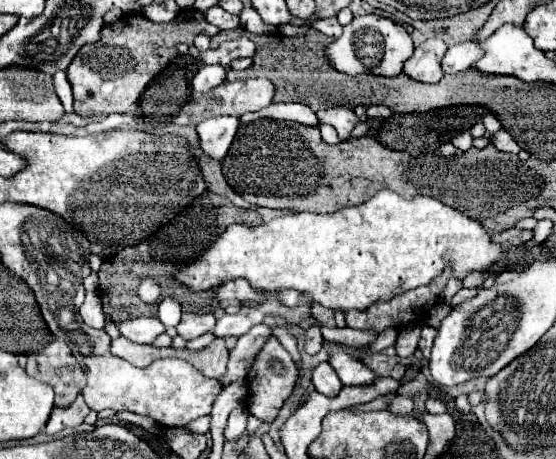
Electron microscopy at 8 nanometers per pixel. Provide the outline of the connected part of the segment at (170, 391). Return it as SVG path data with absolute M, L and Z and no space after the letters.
M97 357L97 363L85 363L87 385L83 387L85 403L93 411L115 409L133 411L155 419L163 427L181 427L197 417L209 415L215 397L221 391L217 379L203 377L195 367L181 359L157 359L149 367L139 369L125 359L117 357L117 363L109 363L107 357Z

